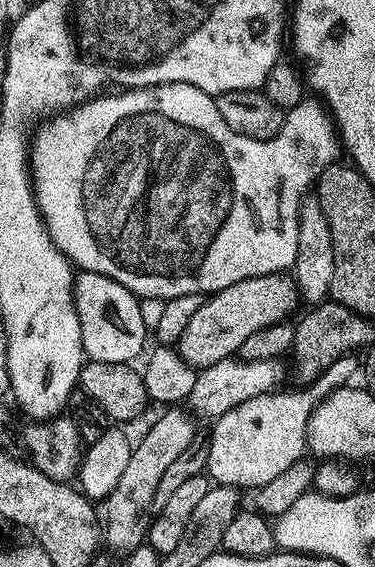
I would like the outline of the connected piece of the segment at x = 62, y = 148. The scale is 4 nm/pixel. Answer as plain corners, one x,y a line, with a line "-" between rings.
161,83
155,87
122,89
117,93
119,95
106,95
103,99
94,97
89,101
79,102
77,105
71,106
65,113
58,113
53,117
47,118
45,122
43,122
47,123
39,129
38,136
36,136
35,139
33,136
32,142
28,147
28,171
32,176
32,194
38,208
38,213
41,216
42,224
46,227
47,234
50,235
50,239
54,242
55,246
58,247
58,250
70,260
75,268
91,271
92,273
100,273
104,277
112,277
112,281
124,285
133,295
137,295
142,299
161,299
163,301
175,299
181,295
202,295
203,293
223,291
224,289
228,289
228,285
232,285
236,281
244,281
248,277
270,275
293,268
294,258
298,252
298,211
302,208
302,200
307,194
306,189
309,185
311,188
317,175
320,174
324,168
331,167
334,163
339,162
340,159
340,156
338,156
338,149
340,151
340,135
336,130
336,124
329,110
327,110
317,98
315,98
316,100
310,99
310,97
302,98
297,105
289,108
289,110
285,112
282,120
282,128
276,137
272,137
268,141
256,141
252,137
240,137
240,133
232,133
232,129
228,129
228,125
224,122
224,117
220,117
220,109
216,109
215,96
196,89
196,85
188,85
187,83

